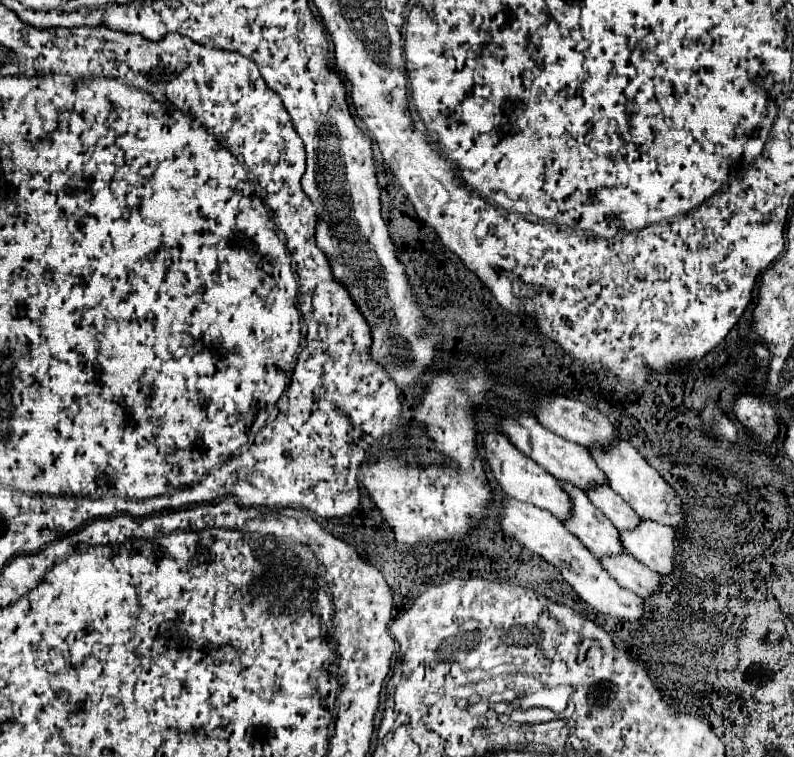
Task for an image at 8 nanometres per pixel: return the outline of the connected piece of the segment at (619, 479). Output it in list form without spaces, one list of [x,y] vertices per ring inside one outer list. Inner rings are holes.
[[[627,440],[615,442],[615,448],[611,448],[611,452],[591,450],[591,456],[595,456],[595,462],[599,464],[599,468],[603,468],[603,472],[611,480],[611,484],[609,484],[611,490],[615,490],[637,512],[637,516],[641,520],[655,520],[659,524],[673,526],[673,528],[677,528],[681,524],[683,504],[681,504],[681,500],[677,500],[675,490],[661,478],[661,474]]]

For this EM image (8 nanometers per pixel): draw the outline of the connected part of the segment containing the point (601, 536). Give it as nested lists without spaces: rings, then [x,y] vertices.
[[[563,484],[573,502],[573,516],[565,520],[565,528],[575,534],[593,556],[619,556],[625,554],[625,548],[619,540],[619,530],[591,504],[585,492],[579,488],[571,488],[571,484]]]

